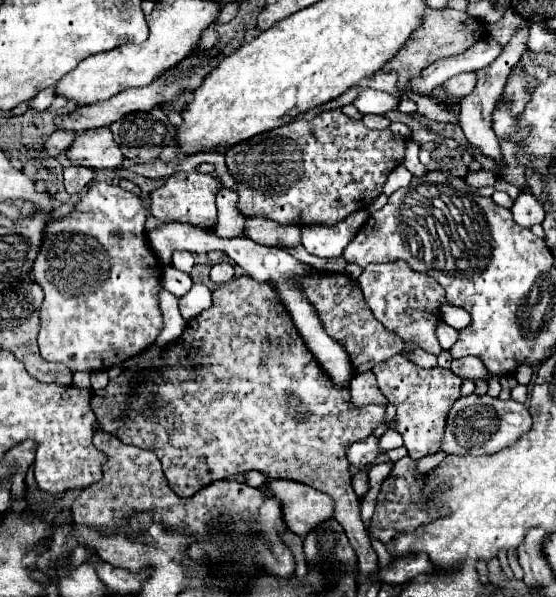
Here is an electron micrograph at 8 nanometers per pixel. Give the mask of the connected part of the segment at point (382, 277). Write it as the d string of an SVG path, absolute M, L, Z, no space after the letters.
M389 262L389 264L369 264L361 276L357 278L359 288L373 312L373 316L391 332L395 332L401 340L413 342L429 354L439 354L441 346L435 336L435 328L441 322L439 306L445 302L445 290L437 286L437 282L429 280L425 274L417 274L409 270L405 262Z

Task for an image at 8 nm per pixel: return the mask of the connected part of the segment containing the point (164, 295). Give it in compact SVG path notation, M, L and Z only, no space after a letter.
M163 288L159 292L159 306L161 306L161 314L163 314L163 330L157 336L157 344L169 346L177 338L181 338L181 334L185 332L187 324L185 324L185 320L179 314L177 298L173 294L169 294L167 290L163 290Z

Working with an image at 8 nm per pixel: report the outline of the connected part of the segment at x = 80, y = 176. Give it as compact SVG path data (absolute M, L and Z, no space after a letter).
M67 166L63 176L65 176L65 190L69 194L77 194L93 180L93 170L85 166Z

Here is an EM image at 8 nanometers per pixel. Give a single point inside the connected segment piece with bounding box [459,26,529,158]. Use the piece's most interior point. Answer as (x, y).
(475, 119)

